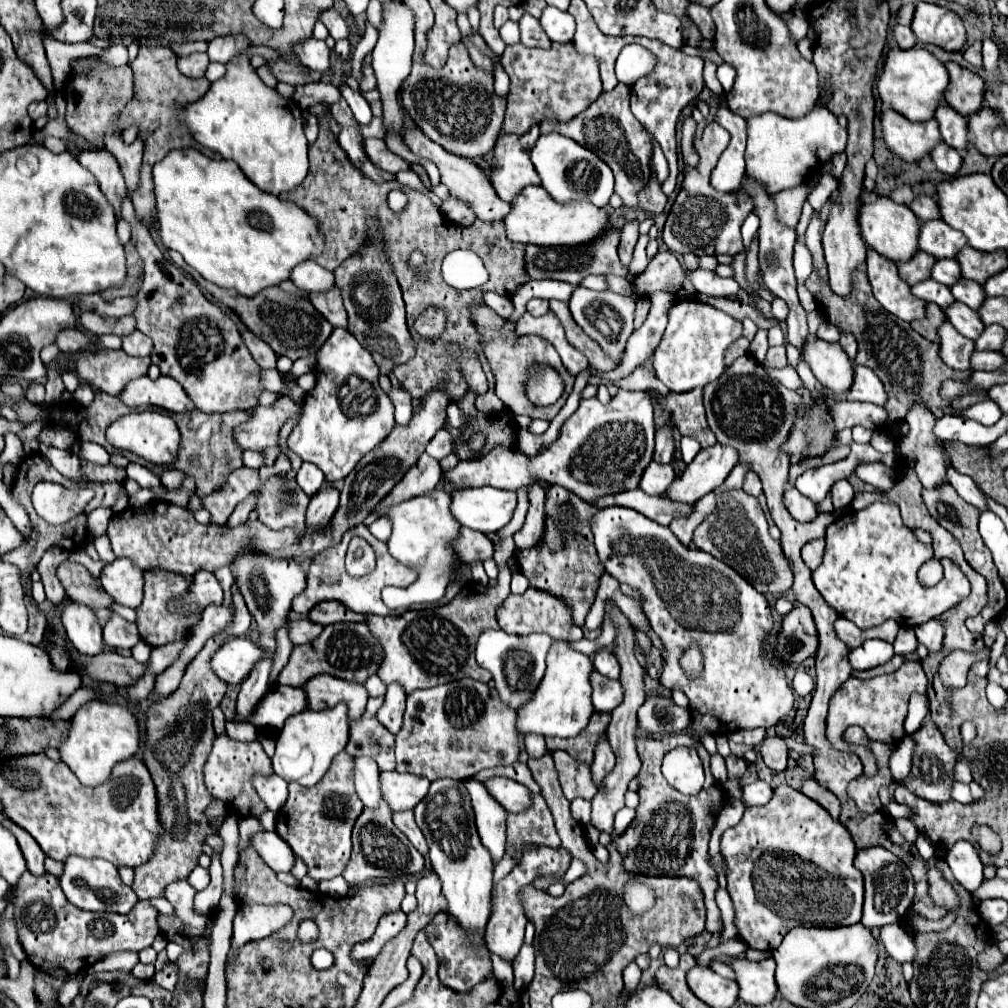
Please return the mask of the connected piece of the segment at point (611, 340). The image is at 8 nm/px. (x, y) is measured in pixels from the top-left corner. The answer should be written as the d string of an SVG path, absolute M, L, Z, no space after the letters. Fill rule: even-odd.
M578 285L574 289L574 293L568 301L568 307L570 307L574 321L582 327L582 331L590 339L594 339L602 347L602 351L610 359L614 359L616 365L620 365L626 341L634 331L632 329L634 305L636 305L636 301L632 297L624 297L624 295L618 295L618 293L612 293L612 291L592 291L592 289L586 289L582 285Z

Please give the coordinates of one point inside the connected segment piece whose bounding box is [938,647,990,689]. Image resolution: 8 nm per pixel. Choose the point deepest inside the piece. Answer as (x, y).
(954, 669)

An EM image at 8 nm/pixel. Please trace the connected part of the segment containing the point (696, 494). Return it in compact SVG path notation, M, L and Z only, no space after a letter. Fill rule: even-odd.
M716 443L710 449L702 449L696 459L686 467L686 473L682 473L664 491L664 497L670 501L694 505L706 493L718 489L736 463L738 455L732 447L728 449Z

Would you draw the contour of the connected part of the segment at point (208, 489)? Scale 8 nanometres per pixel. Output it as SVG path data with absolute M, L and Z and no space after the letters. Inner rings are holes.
M190 411L190 413L174 413L172 419L176 421L182 443L178 451L178 461L172 465L172 469L178 469L186 475L192 475L196 479L196 495L208 497L210 493L218 491L228 479L228 475L242 467L242 447L234 441L234 427L248 421L250 411L234 411L234 413L202 413L202 411Z

